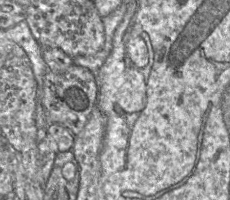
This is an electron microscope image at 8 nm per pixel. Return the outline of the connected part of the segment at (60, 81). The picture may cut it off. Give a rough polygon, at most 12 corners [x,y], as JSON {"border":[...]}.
{"border":[[74,63],[44,76],[50,124],[76,137],[97,106],[96,73]]}

